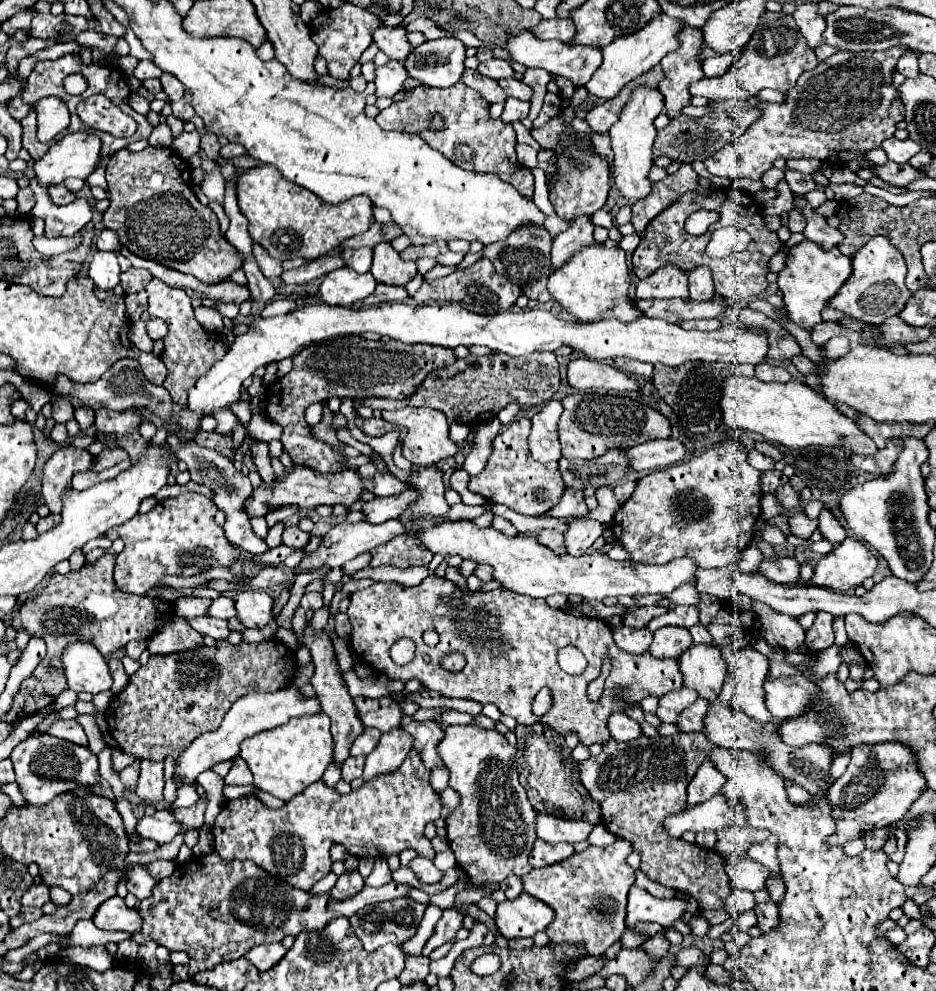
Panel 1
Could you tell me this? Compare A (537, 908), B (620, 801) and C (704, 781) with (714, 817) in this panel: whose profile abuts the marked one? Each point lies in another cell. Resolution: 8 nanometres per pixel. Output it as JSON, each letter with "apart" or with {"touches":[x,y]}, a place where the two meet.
{"A":"apart","B":{"touches":[664,827]},"C":{"touches":[705,801]}}

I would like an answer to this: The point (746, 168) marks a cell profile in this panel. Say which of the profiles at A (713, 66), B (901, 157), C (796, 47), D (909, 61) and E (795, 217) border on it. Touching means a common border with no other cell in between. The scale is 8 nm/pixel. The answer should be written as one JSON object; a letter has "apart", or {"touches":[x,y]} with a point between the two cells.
{"A":"apart","B":{"touches":[885,139]},"C":{"touches":[800,75]},"D":{"touches":[900,57]},"E":"apart"}

